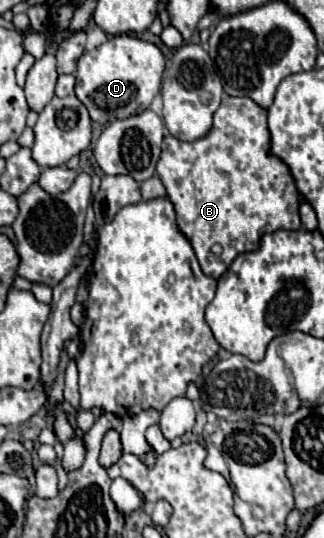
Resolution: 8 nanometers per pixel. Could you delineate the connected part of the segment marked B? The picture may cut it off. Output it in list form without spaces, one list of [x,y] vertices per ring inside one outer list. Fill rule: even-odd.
[[[225,95],[213,115],[213,127],[205,137],[187,143],[167,135],[161,149],[157,175],[175,207],[175,223],[193,245],[205,275],[219,279],[239,253],[257,249],[265,233],[301,229],[295,183],[287,167],[267,153],[267,109],[249,97]],[[213,243],[223,247],[223,253],[217,257],[209,251]]]

